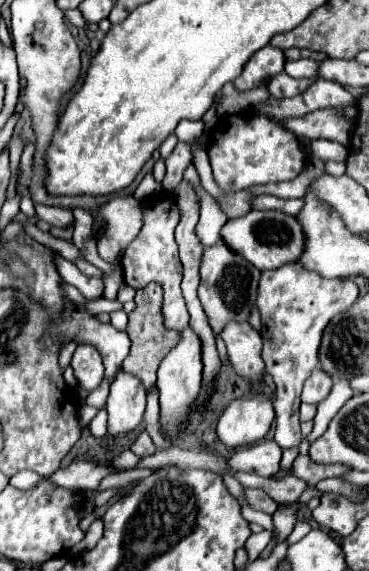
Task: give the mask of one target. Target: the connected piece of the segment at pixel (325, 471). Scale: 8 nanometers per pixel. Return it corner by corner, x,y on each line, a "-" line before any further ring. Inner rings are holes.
298,456
294,460
292,466
292,474
306,480
308,484
318,484
324,478
332,478
332,476
342,476
344,472
348,472
350,468
346,466
324,466
324,464
316,464
310,460
310,456

